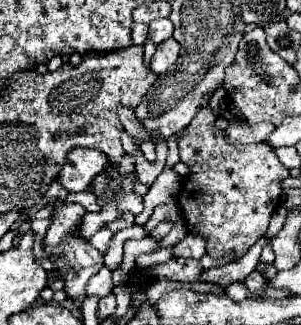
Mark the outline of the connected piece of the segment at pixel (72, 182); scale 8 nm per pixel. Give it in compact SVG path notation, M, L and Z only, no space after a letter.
M72 148L66 154L66 164L58 176L68 192L82 192L90 186L96 174L108 166L108 158L94 148Z

